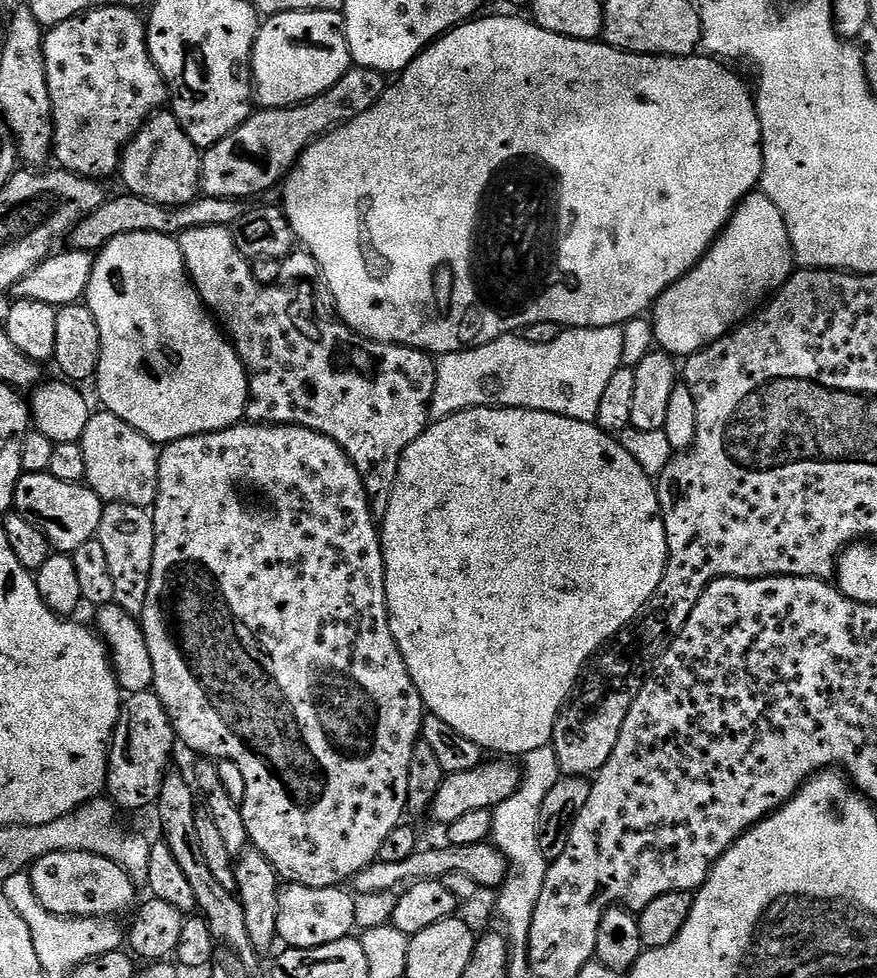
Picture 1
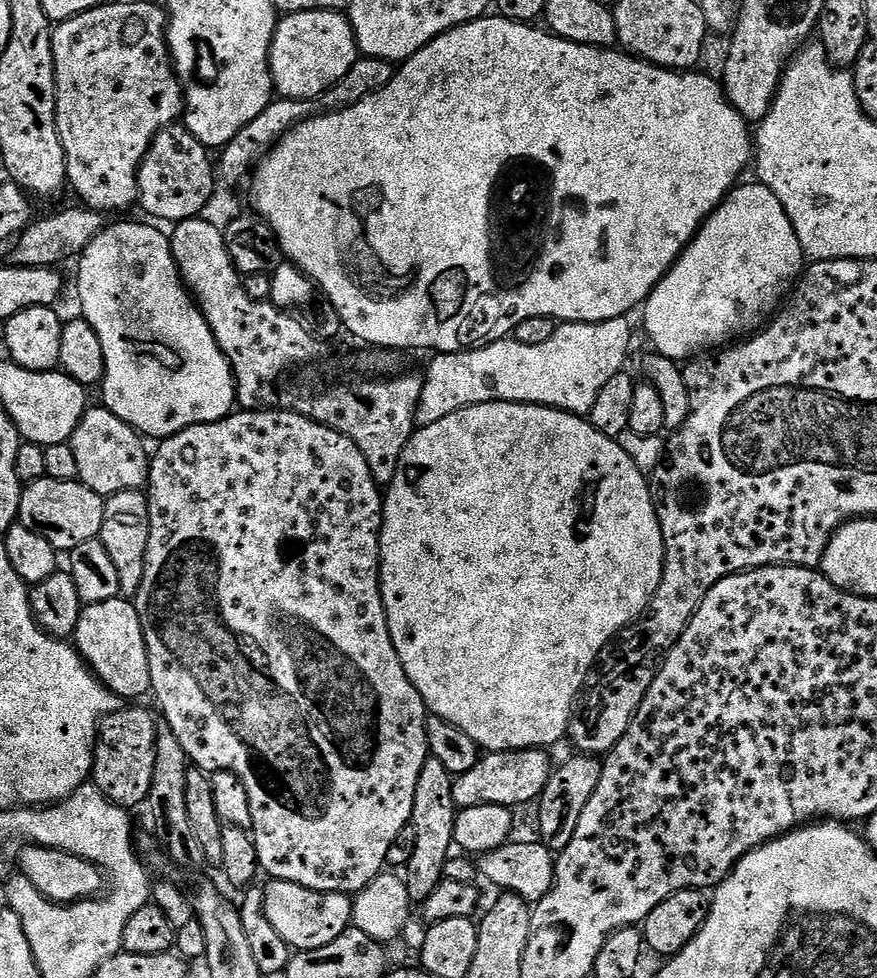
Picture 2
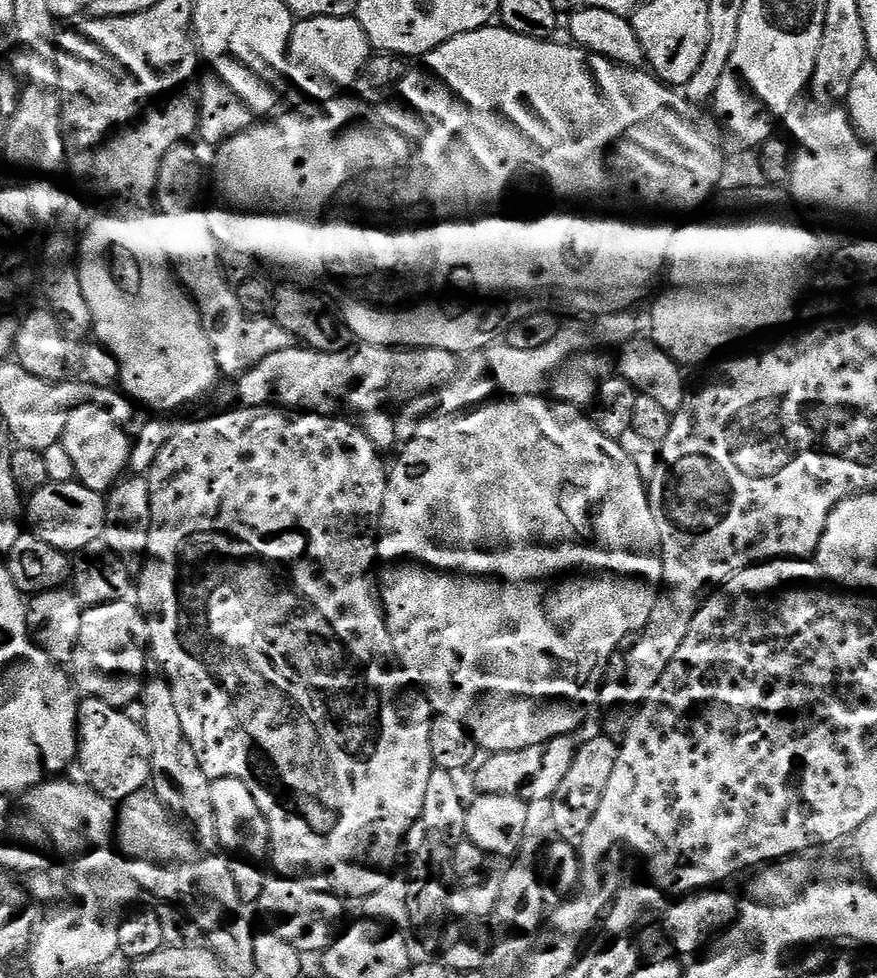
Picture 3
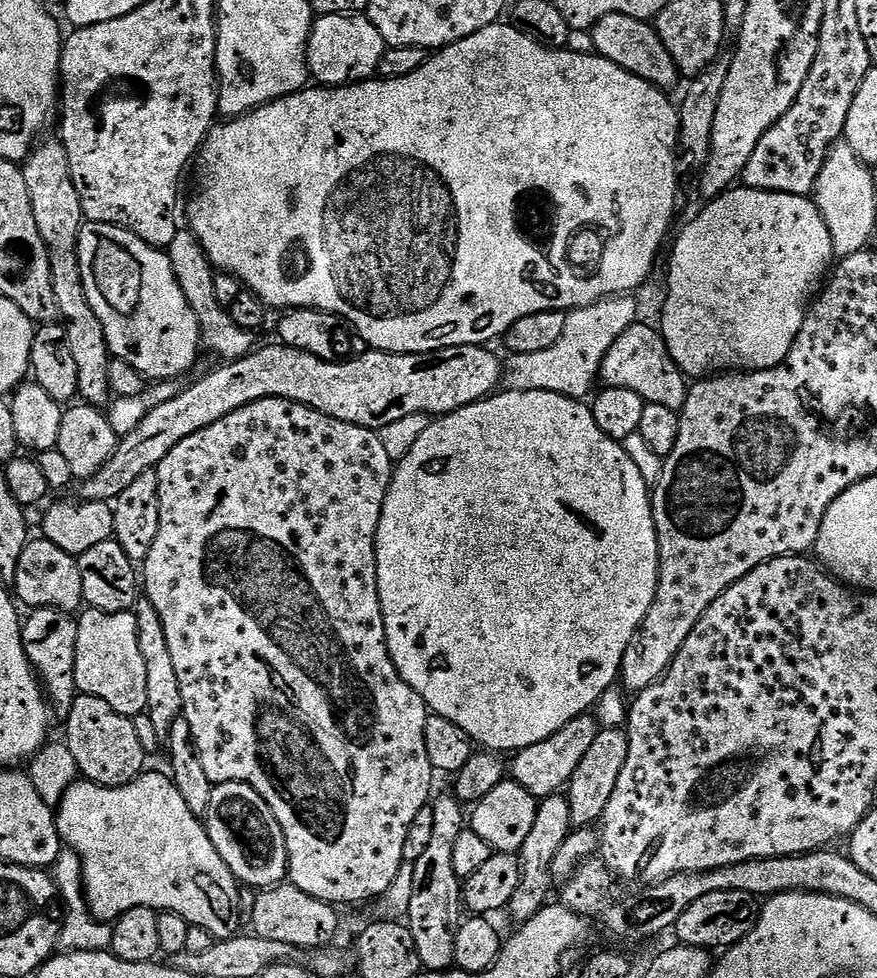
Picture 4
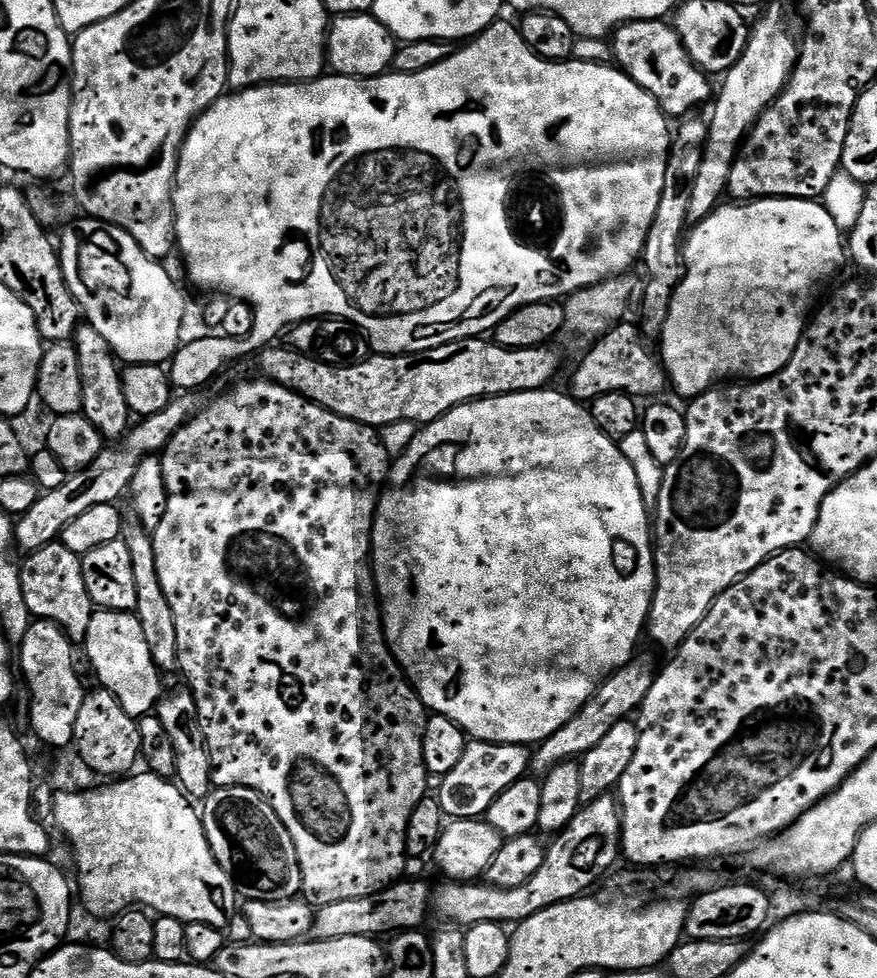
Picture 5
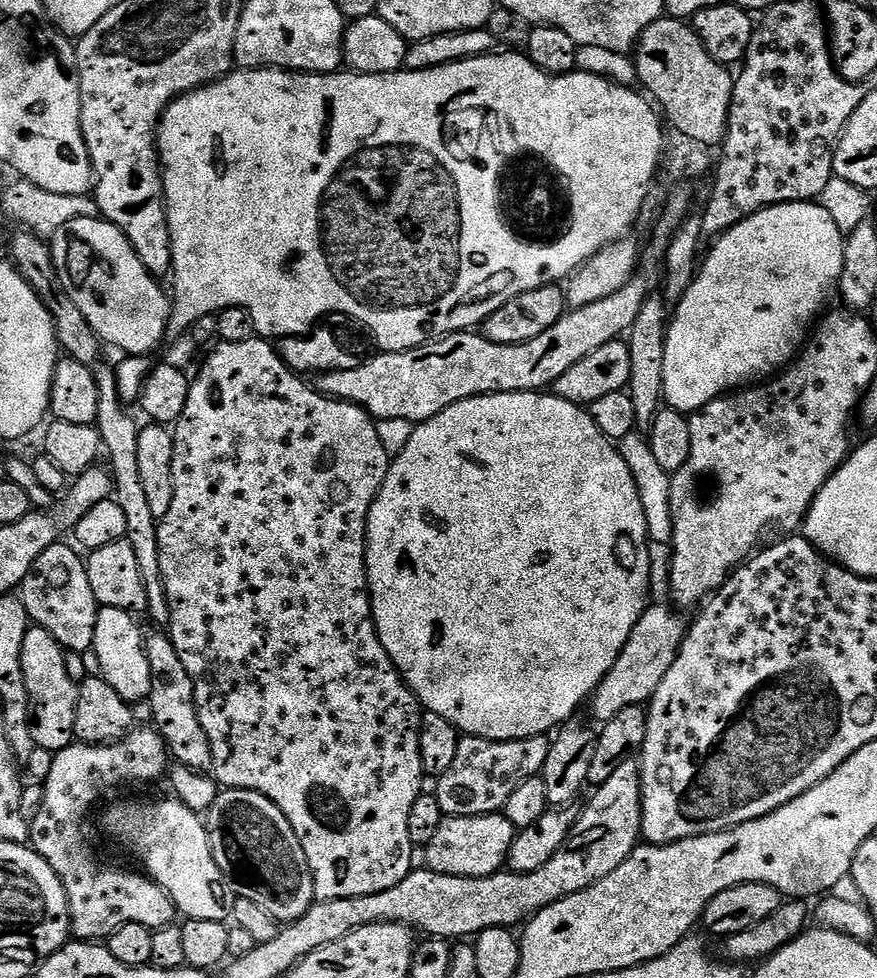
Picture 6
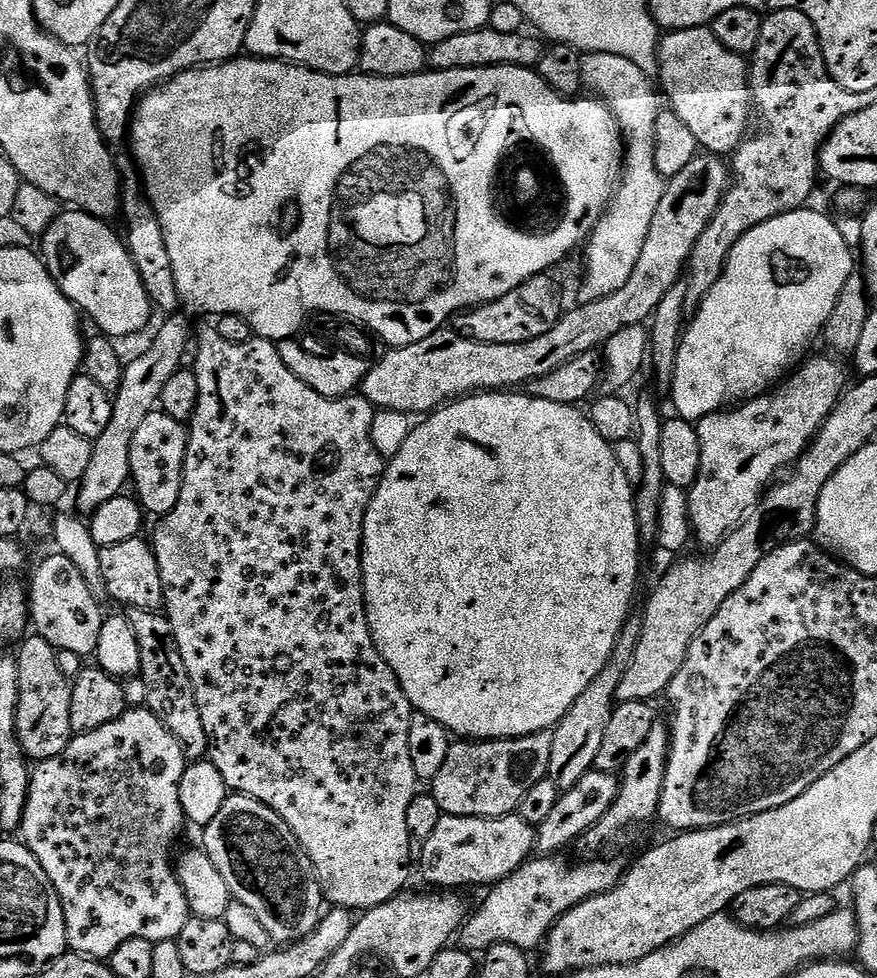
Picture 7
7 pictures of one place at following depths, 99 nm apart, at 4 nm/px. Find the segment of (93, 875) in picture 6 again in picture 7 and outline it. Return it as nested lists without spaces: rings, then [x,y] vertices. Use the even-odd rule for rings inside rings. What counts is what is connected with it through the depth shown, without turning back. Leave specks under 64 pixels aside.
[[[135,706],[129,707],[117,720],[114,722],[106,722],[106,726],[98,726],[98,730],[90,730],[89,732],[82,732],[73,735],[71,742],[66,746],[66,750],[62,750],[62,754],[58,754],[54,758],[49,760],[39,761],[32,768],[32,781],[30,782],[30,794],[28,795],[28,801],[26,802],[26,810],[24,811],[24,817],[20,823],[19,835],[22,837],[22,842],[27,848],[34,854],[34,858],[38,858],[38,862],[42,866],[42,870],[46,870],[46,878],[50,878],[50,882],[54,886],[54,890],[60,896],[62,902],[62,910],[64,911],[64,917],[66,918],[66,934],[68,935],[69,949],[75,955],[86,956],[89,960],[99,960],[101,962],[111,961],[114,950],[118,950],[118,946],[122,946],[122,942],[130,942],[130,938],[146,938],[146,942],[151,944],[157,944],[158,942],[166,942],[167,940],[176,940],[178,934],[182,934],[182,926],[186,926],[188,917],[190,915],[190,909],[188,906],[188,899],[184,893],[184,888],[180,885],[180,878],[177,869],[174,867],[174,856],[172,860],[172,847],[176,844],[176,839],[180,836],[180,831],[186,827],[186,819],[182,808],[182,803],[179,801],[179,788],[182,786],[183,774],[185,769],[188,768],[190,761],[184,754],[184,747],[178,742],[178,738],[174,738],[174,734],[170,734],[170,730],[166,730],[166,726],[158,717],[156,717],[152,711],[147,707],[141,706],[141,708],[135,708]]]

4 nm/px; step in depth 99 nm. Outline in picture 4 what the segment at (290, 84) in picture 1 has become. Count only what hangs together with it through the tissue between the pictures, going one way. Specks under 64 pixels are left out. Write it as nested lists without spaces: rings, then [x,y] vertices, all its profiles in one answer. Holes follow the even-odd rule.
[[[317,15],[308,39],[308,71],[317,85],[329,88],[343,88],[353,82],[370,80],[380,71],[385,47],[382,34],[378,34],[367,15]]]

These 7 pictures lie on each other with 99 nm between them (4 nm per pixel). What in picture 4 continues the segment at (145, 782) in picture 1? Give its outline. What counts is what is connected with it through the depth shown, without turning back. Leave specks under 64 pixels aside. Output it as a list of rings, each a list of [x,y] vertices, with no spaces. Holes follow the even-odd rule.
[[[77,695],[66,727],[66,743],[70,754],[74,754],[76,771],[83,779],[107,788],[117,788],[135,780],[145,771],[146,753],[138,740],[138,734],[134,734],[132,720],[116,713],[102,698]]]

